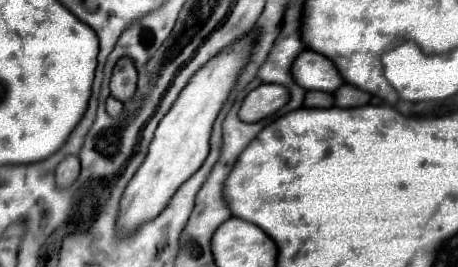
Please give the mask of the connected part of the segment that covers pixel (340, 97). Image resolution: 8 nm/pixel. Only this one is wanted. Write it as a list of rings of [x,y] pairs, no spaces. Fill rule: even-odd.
[[[343,84],[343,86],[339,86],[339,90],[333,92],[333,98],[335,98],[335,106],[351,108],[351,106],[367,104],[371,96],[367,92],[363,92],[363,90],[357,90],[351,84]]]

